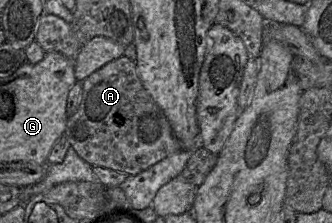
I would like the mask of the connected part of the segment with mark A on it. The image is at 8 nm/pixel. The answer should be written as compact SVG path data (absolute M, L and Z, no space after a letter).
M122 55L94 71L81 83L81 102L77 111L67 118L64 136L78 156L91 166L109 168L134 176L182 149L165 114L144 88L135 61Z

